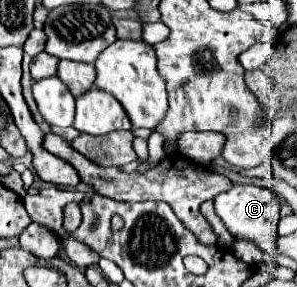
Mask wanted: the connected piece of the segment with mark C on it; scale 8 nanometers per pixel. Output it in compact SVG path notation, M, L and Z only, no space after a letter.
M232 185L228 191L220 193L214 199L214 207L218 217L224 221L226 229L234 235L234 237L242 237L242 239L250 239L254 241L264 253L272 255L274 247L276 247L276 225L280 219L280 201L278 195L272 193L270 189L264 187L256 187L256 185Z

